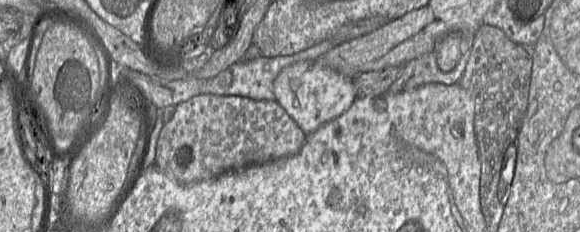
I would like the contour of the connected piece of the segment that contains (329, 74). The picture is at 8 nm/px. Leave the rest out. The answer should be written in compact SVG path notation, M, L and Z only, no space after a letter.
M318 61L296 62L284 68L274 80L275 101L285 109L305 134L312 134L351 107L357 98L353 79Z

